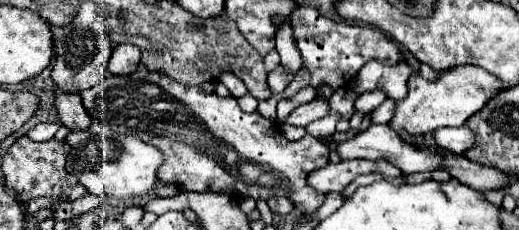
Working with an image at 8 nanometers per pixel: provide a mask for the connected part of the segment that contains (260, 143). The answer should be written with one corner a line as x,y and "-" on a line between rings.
157,74
157,84
133,80
133,76
107,76
97,86
83,90
79,96
83,98
85,110
101,124
105,124
111,132
137,136
143,142
163,150
167,160
157,172
161,184
175,184
185,190
213,188
213,192
223,192
239,198
271,198
275,194
285,194
303,214
315,212
325,202
325,196
309,188
305,180
309,172
327,166
329,148
309,134
305,134
297,142
289,142
281,134
277,122
263,118
259,112
243,112
233,96
219,98
217,94
205,94
205,90
179,84
165,74

